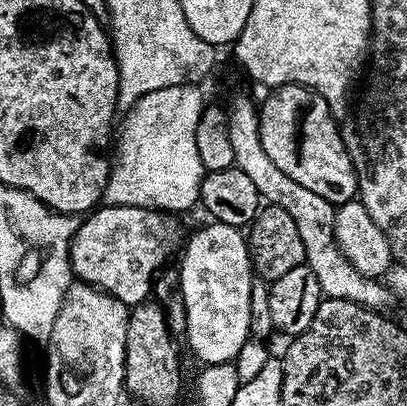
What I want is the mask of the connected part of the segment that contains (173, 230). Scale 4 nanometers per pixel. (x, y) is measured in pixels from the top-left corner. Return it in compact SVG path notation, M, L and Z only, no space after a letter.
M101 204L77 224L72 246L68 248L73 274L88 285L114 295L126 306L143 305L153 292L158 274L171 262L168 260L172 252L176 248L177 252L185 240L180 220L179 216L159 209Z

